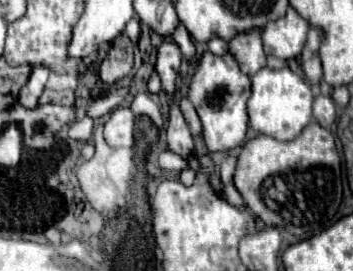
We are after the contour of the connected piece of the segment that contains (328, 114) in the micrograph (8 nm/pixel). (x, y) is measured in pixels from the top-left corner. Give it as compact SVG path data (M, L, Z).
M317 95L315 101L313 101L313 119L323 125L325 129L329 129L333 125L337 117L337 111L335 111L335 103L329 95Z

